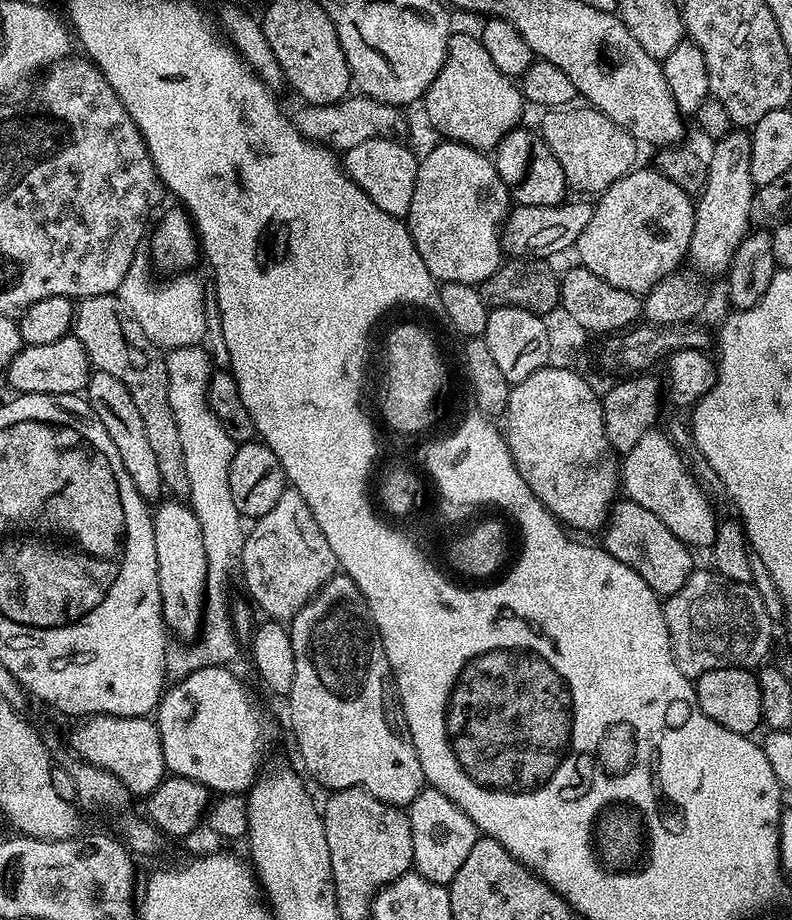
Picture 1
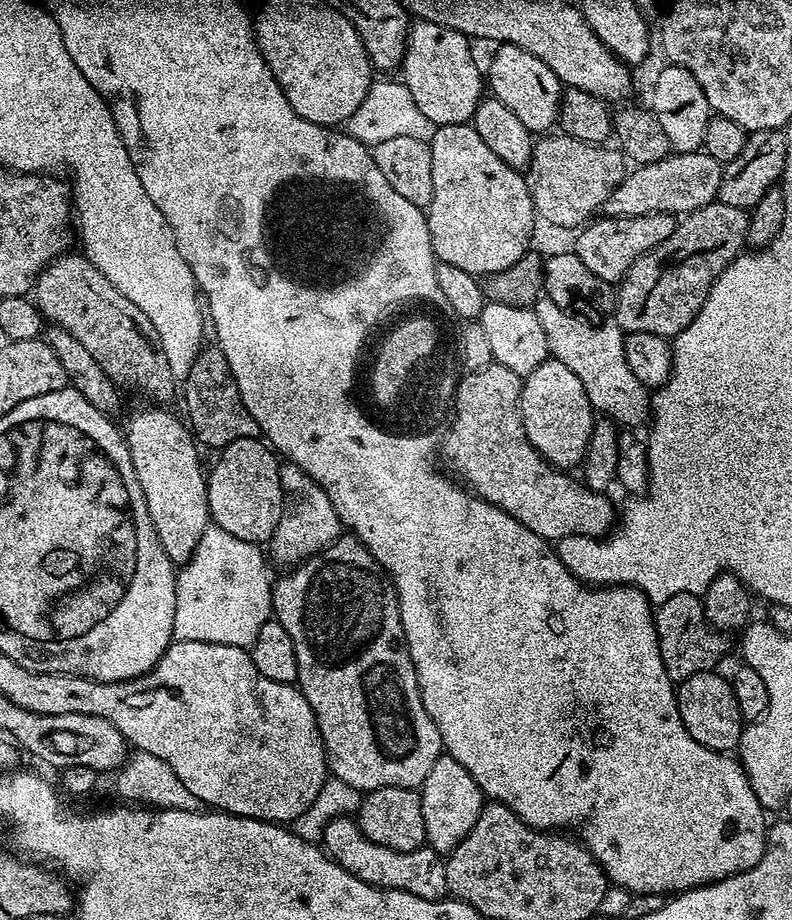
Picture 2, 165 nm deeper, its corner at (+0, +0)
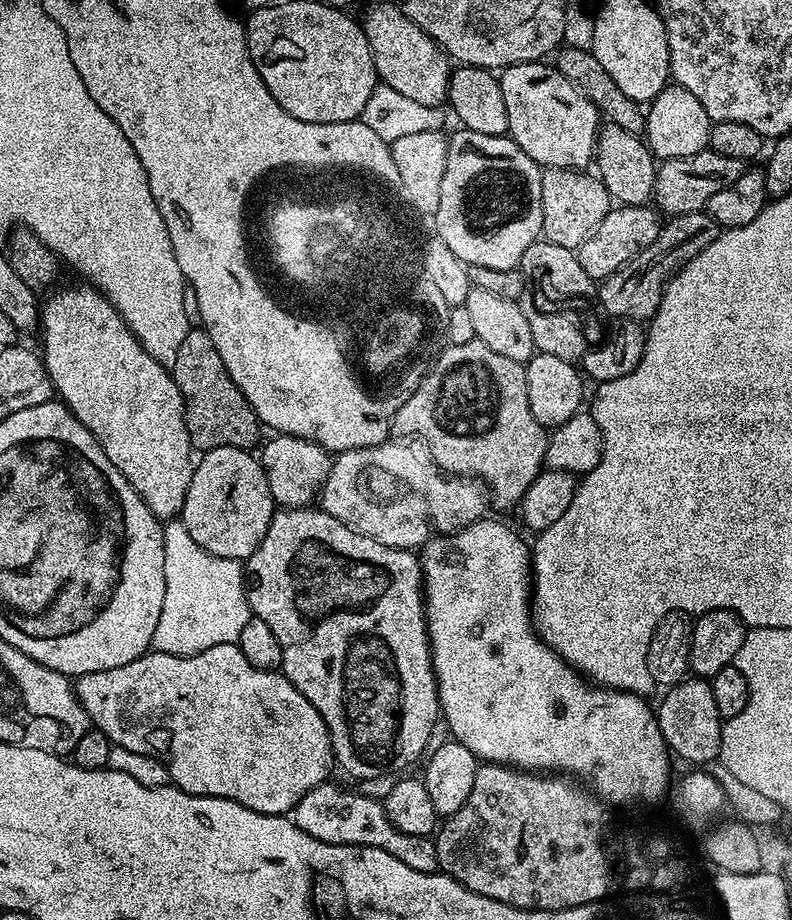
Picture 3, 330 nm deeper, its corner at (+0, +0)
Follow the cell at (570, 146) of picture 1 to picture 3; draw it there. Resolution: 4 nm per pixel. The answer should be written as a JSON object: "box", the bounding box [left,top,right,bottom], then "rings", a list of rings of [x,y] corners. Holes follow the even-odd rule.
{"box":[542,168,614,250],"rings":[[[549,168],[542,175],[542,222],[543,239],[552,244],[566,246],[578,250],[598,226],[602,226],[602,218],[614,206],[608,195],[606,186],[595,175],[574,168]]]}

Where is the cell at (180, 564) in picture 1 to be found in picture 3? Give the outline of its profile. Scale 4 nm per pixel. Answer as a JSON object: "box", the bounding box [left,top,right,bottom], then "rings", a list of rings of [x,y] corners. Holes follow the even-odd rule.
{"box":[38,284,194,522],"rings":[[[80,284],[73,288],[57,287],[51,293],[53,296],[43,301],[38,313],[38,328],[41,333],[44,331],[44,369],[50,374],[55,395],[70,409],[74,418],[94,434],[102,450],[106,450],[106,458],[118,466],[126,482],[134,486],[156,519],[167,522],[171,516],[173,519],[180,515],[186,502],[186,490],[190,490],[194,467],[194,449],[186,430],[184,399],[171,371],[146,354],[116,307],[95,288]]]}

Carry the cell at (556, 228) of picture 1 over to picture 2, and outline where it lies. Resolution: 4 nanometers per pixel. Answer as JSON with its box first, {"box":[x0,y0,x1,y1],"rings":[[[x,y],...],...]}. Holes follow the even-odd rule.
{"box":[601,150,723,219],"rings":[[[702,150],[666,156],[658,162],[631,169],[623,182],[611,192],[601,213],[609,219],[645,216],[656,212],[687,214],[716,200],[723,173],[721,164]]]}

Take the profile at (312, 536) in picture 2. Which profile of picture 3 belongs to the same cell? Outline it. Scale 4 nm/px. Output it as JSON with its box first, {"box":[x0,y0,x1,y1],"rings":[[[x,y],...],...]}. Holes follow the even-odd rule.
{"box":[258,434,333,508],"rings":[[[279,434],[271,438],[273,440],[263,441],[258,452],[258,459],[270,482],[270,494],[273,500],[280,508],[309,507],[319,497],[320,490],[324,487],[332,469],[333,457],[321,444],[315,444],[306,438]]]}

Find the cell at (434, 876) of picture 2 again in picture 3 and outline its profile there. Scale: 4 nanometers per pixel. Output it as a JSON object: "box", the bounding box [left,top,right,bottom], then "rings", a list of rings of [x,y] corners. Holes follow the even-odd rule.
{"box":[290,782,437,872],"rings":[[[325,782],[310,790],[310,794],[299,800],[290,813],[292,821],[303,832],[310,834],[310,838],[338,846],[374,846],[378,850],[386,850],[386,854],[398,858],[398,862],[406,862],[406,866],[419,872],[437,871],[436,845],[429,837],[402,834],[402,830],[390,822],[381,801],[366,797],[355,787],[339,788],[332,783]]]}

